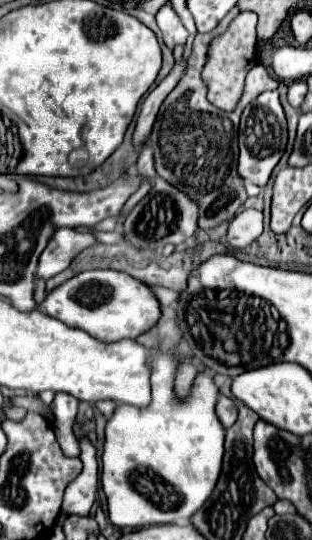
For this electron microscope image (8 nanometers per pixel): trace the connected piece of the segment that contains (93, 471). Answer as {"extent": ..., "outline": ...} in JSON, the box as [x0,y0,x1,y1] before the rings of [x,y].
{"extent":[61,439,98,516],"outline":[[[82,439],[80,441],[80,449],[82,449],[80,461],[84,463],[84,469],[82,469],[82,473],[74,481],[70,482],[65,489],[61,510],[64,513],[68,513],[68,515],[87,516],[96,501],[98,490],[98,461],[96,461],[96,449],[94,449],[94,445],[88,439]]]}

